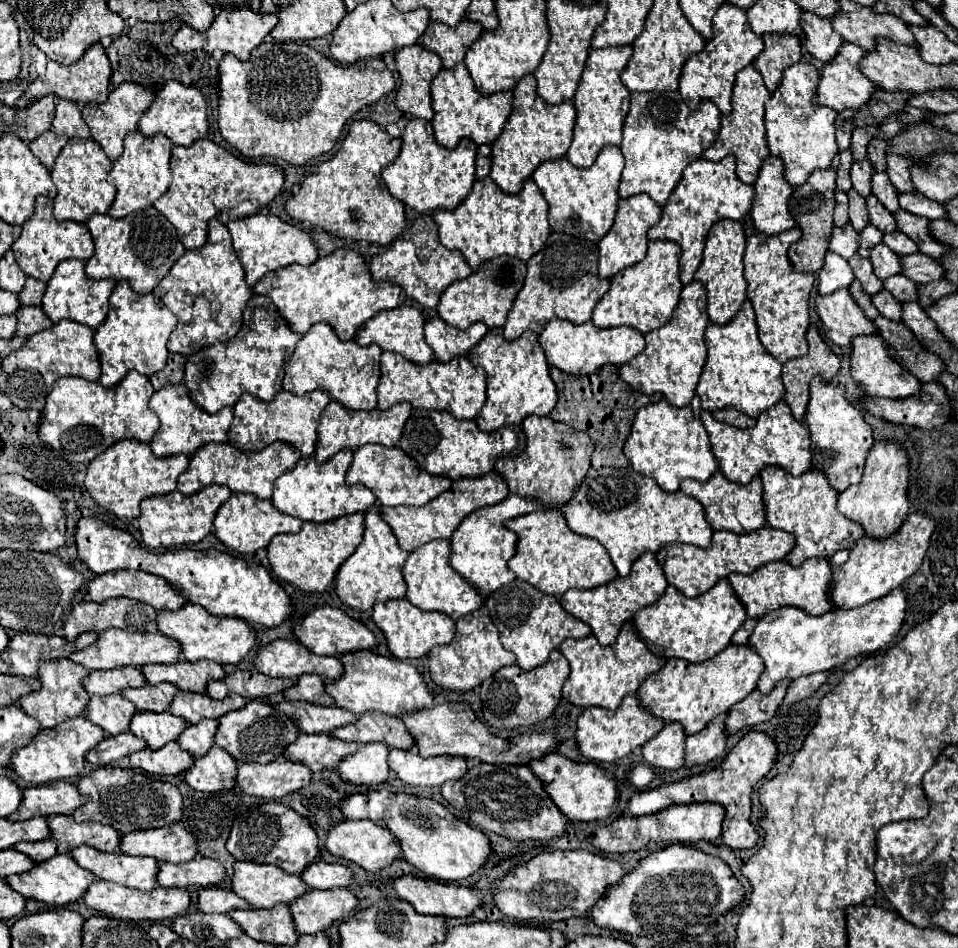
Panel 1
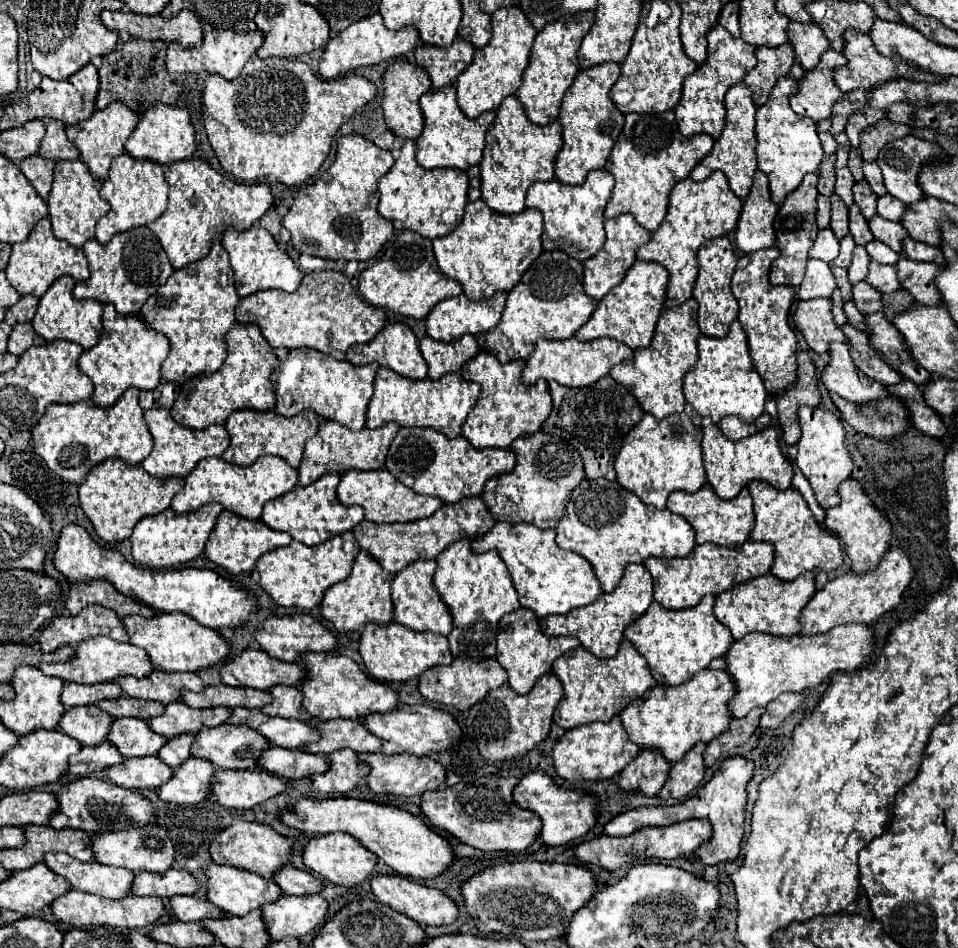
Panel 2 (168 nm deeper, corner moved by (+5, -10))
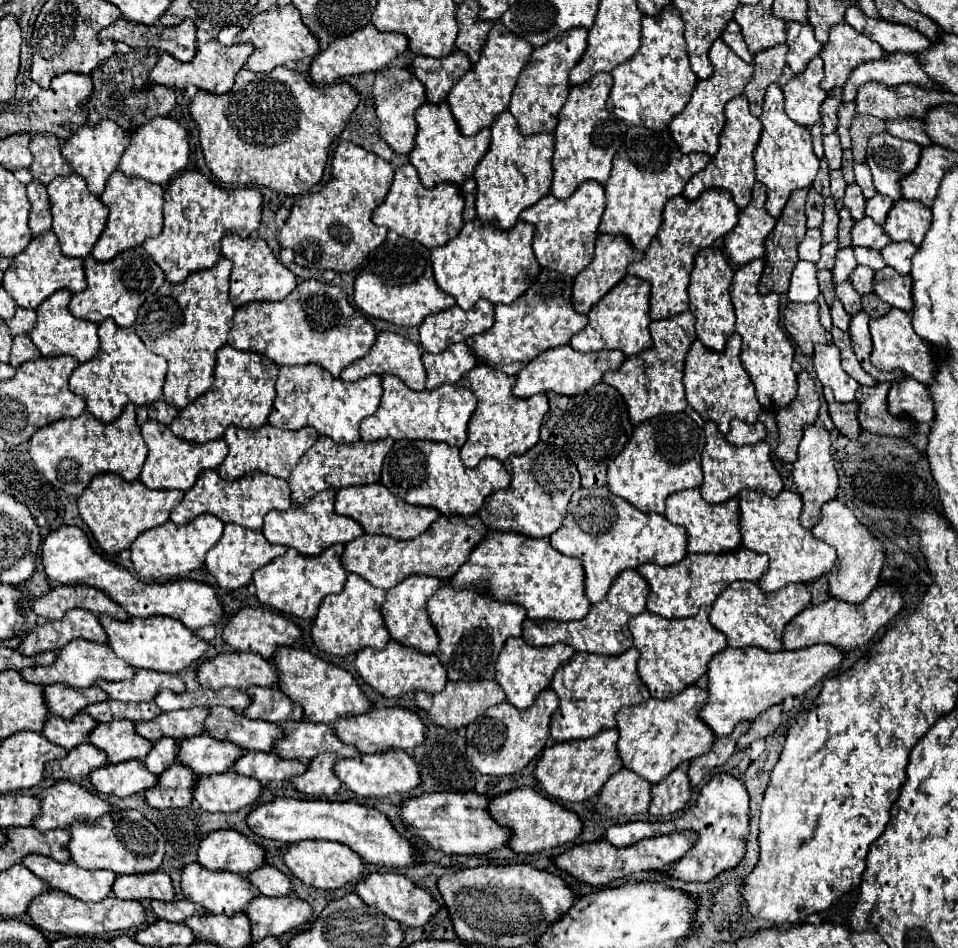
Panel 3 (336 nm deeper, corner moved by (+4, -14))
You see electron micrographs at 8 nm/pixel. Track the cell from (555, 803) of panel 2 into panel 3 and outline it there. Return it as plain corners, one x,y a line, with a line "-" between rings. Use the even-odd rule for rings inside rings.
517,788
507,794
497,796
489,804
489,812
495,818
495,822
511,828
513,838
509,842
509,848
513,848
519,854
521,852
535,854
535,852
543,852
547,848
555,848
555,846
573,842
583,832
583,824
575,812
563,808
557,800
541,796
533,788

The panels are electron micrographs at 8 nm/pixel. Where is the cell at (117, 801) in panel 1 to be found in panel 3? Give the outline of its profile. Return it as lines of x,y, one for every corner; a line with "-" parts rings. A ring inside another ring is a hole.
57,782
39,796
41,816
33,822
37,830
67,828
77,822
95,822
97,818
109,814
113,806
101,796
89,792
75,782

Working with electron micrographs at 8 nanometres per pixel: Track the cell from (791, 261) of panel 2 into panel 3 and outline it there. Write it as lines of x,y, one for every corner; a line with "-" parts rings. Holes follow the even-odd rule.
801,188
801,190
795,190
795,194
791,194
787,206
783,208
781,216
777,218
775,230
767,236
767,242
765,242
765,270
763,270
761,284
759,284
761,294
769,294
769,292
787,294
787,290
789,290
791,270
799,262
797,246
803,242
805,232
807,232
807,216
805,216
807,192
809,192
809,188

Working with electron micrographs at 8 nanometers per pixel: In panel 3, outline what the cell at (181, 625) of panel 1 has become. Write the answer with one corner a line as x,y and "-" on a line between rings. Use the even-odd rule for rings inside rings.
101,614
99,622
103,624
109,636
109,646
113,648
113,652
133,668
179,674
181,670
199,662
209,648
205,640
195,636
193,630
189,630
187,626
183,626
183,622
175,618
151,616
151,618
131,618
123,622
123,620
115,620
111,616

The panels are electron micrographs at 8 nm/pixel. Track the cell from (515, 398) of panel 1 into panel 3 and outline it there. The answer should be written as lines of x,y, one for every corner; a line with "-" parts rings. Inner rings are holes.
477,364
461,378
463,388
471,388
477,396
477,410
469,420
467,442
461,446
461,458
465,466
475,468
481,458
493,456
497,460
507,460
513,454
523,454
539,442
539,430
545,414
549,412
549,398
545,394
535,394
531,398
517,398
513,394
515,376
503,374
487,364

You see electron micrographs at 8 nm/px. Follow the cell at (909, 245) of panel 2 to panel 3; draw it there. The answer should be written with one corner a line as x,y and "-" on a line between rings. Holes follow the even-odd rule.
889,242
881,254
883,260
887,260
887,266
895,268
899,274
911,272
911,258
917,252
917,246
911,246
911,242

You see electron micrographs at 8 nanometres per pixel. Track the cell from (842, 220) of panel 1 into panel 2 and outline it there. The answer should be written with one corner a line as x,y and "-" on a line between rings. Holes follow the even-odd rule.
818,194
816,202
818,202
818,208
816,208
816,226
822,230
822,228
828,228
828,224
830,224
830,200
828,200
828,196

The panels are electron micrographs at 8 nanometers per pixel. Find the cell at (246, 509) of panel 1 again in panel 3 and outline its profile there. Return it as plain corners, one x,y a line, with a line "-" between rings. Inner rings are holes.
225,524
221,540
205,556
205,566
217,578
217,584
221,588
237,590
237,588
247,586
251,582
251,576
253,576
253,572
257,568
265,566
267,562
271,562
273,558
277,558
277,556
281,556
285,552
287,552
285,546
267,542
267,538
263,538
261,532
247,530
247,528
239,526
239,524

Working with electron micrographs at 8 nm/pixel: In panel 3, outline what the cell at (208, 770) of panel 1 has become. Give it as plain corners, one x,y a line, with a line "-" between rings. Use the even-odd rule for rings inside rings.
175,762
159,776
159,784
145,792
145,800
159,810
189,806
193,802
195,782
197,774
189,766

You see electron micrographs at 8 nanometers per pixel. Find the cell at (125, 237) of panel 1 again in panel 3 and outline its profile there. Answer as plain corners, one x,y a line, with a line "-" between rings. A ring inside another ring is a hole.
143,246
123,250
119,256
107,262
97,262
93,256
87,256
85,276
87,276
87,288
71,298
71,304
69,304
71,314
77,318
91,320
95,324
99,324
105,318
113,318
115,324
121,328
127,328
135,322
141,304
151,294
155,294
159,286
165,282
163,270
143,250

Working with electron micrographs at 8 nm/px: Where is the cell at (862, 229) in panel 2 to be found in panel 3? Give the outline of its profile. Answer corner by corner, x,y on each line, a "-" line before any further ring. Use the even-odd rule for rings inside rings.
841,208
839,210
839,216
841,216
841,222
839,222
839,248
849,248
851,246
851,228
855,224
855,220
851,218
851,212
847,208

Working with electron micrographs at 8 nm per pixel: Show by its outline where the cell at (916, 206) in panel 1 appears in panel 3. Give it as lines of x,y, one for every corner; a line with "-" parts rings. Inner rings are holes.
875,194
871,200
867,200
867,208
865,208
865,214
869,218
873,218
877,224
883,224
887,220
887,214
889,210
893,208
893,202
891,198
883,196
883,194

